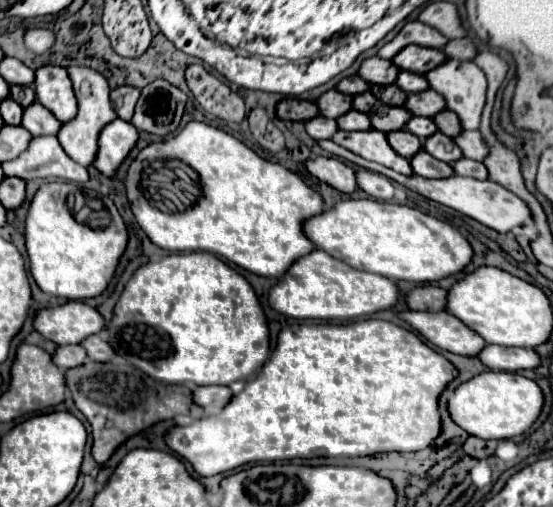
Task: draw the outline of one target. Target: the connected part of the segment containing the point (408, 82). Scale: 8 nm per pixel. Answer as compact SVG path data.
M398 72L398 78L396 78L396 86L402 88L406 94L410 92L422 92L422 90L428 90L428 82L424 76L418 76L414 72Z

